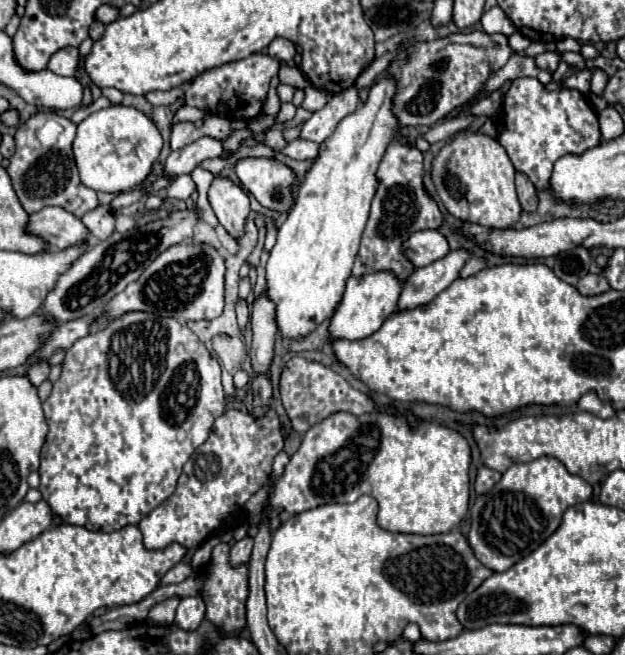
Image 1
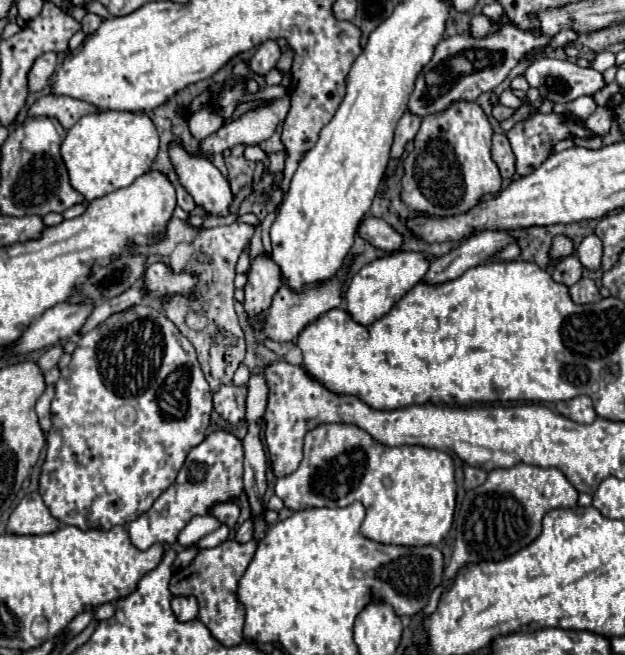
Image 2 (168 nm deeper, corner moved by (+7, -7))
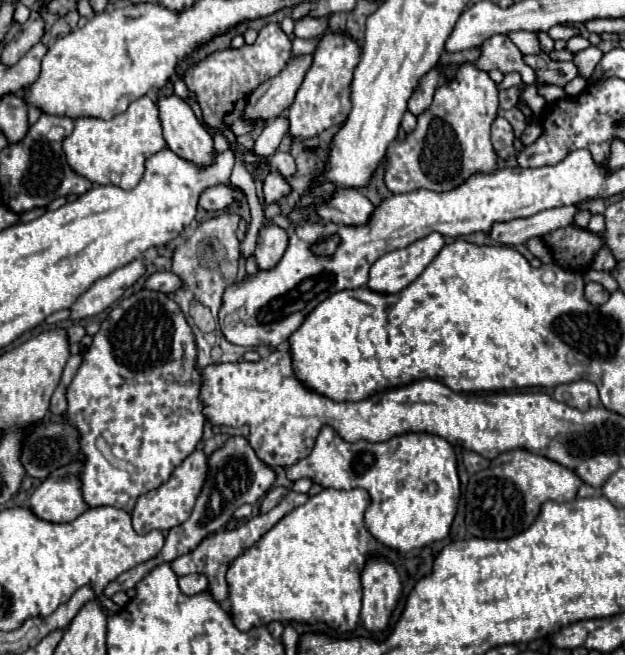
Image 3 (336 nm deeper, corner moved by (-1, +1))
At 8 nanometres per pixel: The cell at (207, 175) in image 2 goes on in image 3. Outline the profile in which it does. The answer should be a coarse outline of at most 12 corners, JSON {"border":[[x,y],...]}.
{"border":[[176,94],[156,106],[168,148],[210,164],[214,144],[192,108]]}

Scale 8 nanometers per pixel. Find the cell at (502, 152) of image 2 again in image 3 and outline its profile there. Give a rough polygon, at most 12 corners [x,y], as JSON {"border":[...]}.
{"border":[[506,118],[492,124],[492,146],[500,158],[514,154],[514,132]]}

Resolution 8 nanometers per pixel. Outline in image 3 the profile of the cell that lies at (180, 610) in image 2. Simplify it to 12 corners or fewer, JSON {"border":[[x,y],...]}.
{"border":[[204,574],[178,578],[180,590],[188,596],[208,588]]}

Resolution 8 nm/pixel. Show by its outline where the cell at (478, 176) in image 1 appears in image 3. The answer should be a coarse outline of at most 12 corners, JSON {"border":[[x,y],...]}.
{"border":[[470,62],[382,160],[390,192],[494,172],[498,88]]}

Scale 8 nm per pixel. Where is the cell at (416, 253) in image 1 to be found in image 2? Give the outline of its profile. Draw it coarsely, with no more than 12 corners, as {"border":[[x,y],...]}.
{"border":[[364,218],[358,236],[384,252],[398,252],[404,236],[388,222]]}

